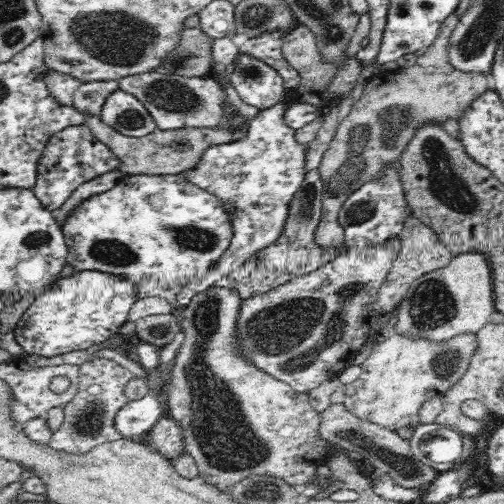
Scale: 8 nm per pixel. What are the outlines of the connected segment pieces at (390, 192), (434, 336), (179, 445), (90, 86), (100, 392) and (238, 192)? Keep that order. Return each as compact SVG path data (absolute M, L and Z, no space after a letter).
M400 162L388 165L377 179L370 179L360 185L345 200L339 210L338 222L344 228L348 246L377 247L390 237L396 236L404 228L404 222L413 216L412 209L406 201L402 179L400 179Z
M480 251L453 255L448 266L420 275L397 309L396 333L406 337L426 337L441 343L460 333L477 333L496 311L488 259Z
M166 415L148 432L147 440L143 443L160 451L170 460L185 452L182 428Z
M117 80L82 83L74 93L72 105L78 112L99 116L108 95L118 89Z
M96 358L84 362L79 367L79 374L81 375L79 392L64 406L63 424L60 430L53 432L48 442L50 447L68 453L87 453L91 448L104 442L123 439L121 433L115 428L116 414L133 399L125 395L125 389L127 382L135 378L134 374L112 360Z
M283 101L270 108L260 111L249 123L247 136L241 140L232 141L224 144L215 144L209 146L204 151L202 160L198 166L180 173L188 182L195 184L198 188L217 196L225 208L235 210L231 212L231 223L233 226L233 237L231 245L222 258L210 268L209 277L218 280L222 276L235 272L239 266L242 266L248 257L256 254L259 250L270 246L280 236L283 231L290 201L295 192L304 180L306 171L306 144L300 144L294 139L295 130L290 128L283 121L284 111L291 105Z

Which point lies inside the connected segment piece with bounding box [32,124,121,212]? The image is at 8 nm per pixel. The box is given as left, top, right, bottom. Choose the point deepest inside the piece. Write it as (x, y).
(74, 156)

